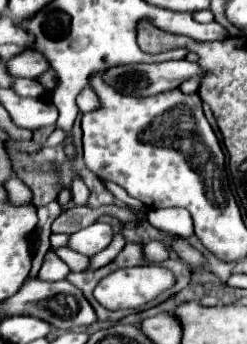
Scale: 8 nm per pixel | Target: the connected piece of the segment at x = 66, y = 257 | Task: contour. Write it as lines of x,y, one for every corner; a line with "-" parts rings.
66,246
64,248
58,248
56,254
58,254
58,258
62,258
70,266
72,272
82,272
88,266
88,256
82,256
82,254
74,252
74,250
68,250

